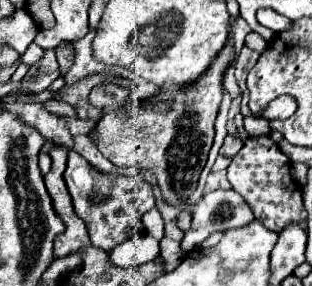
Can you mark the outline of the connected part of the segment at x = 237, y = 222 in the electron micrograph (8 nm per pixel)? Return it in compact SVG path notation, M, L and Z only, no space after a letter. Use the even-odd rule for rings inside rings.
M215 190L205 194L193 208L193 224L181 240L181 250L191 252L199 248L201 242L211 232L225 232L231 228L241 228L255 220L251 208L233 190Z

